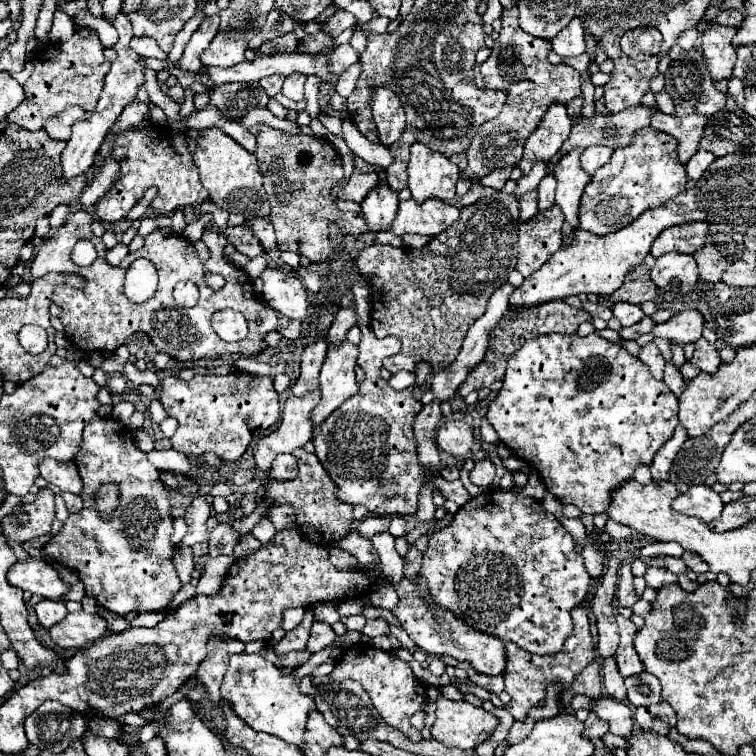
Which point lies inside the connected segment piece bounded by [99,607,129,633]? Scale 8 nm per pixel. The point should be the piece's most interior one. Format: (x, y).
(115, 623)

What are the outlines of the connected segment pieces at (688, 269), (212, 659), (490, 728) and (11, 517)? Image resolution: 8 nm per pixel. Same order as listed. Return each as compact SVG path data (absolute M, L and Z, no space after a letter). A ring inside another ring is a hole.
M665 253L657 257L655 267L651 269L651 279L665 301L677 301L697 287L699 273L693 255Z
M211 635L207 639L207 657L201 661L197 679L207 687L211 701L219 703L219 685L227 671L229 653L241 653L245 651L245 643L225 637L225 635Z
M439 695L431 735L447 747L473 749L487 741L497 725L499 721L493 713L467 701L453 701Z
M41 489L33 503L19 503L3 517L3 535L11 541L25 543L39 535L51 533L55 519L55 495L51 489Z

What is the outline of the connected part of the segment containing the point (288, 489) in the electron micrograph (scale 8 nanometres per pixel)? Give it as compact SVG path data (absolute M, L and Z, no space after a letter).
M295 449L293 457L299 463L299 477L293 481L269 481L265 487L267 491L265 491L263 499L269 499L271 505L289 503L295 509L295 519L297 519L299 531L315 545L329 545L351 531L353 505L337 501L333 481L325 473L323 465L319 463L315 453L307 453L305 449Z

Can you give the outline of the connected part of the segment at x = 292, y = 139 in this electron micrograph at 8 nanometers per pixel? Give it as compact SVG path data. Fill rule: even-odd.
M259 125L259 129L255 157L265 177L263 187L271 205L269 219L277 233L279 251L301 253L311 263L319 265L331 261L337 251L337 243L329 243L329 225L337 225L343 237L353 237L355 241L369 233L363 213L339 211L331 197L333 185L345 177L345 171L337 149L327 139L305 133L289 135L267 125Z

